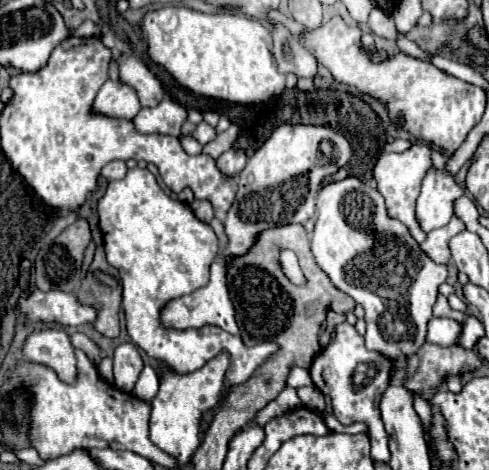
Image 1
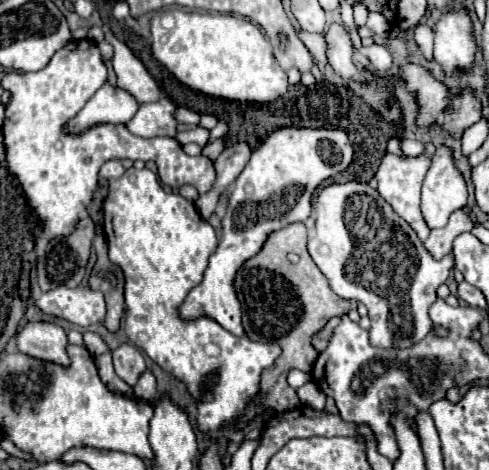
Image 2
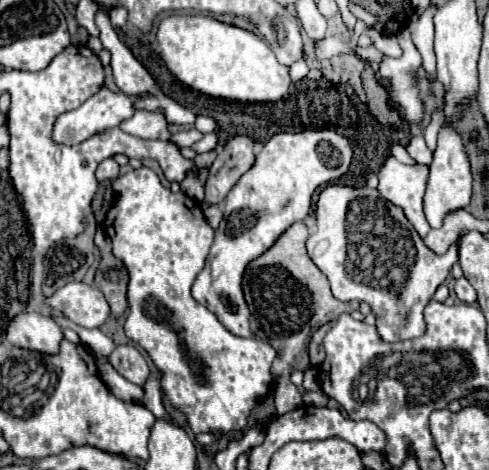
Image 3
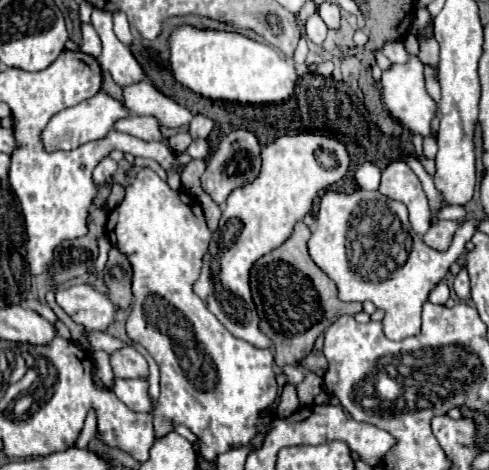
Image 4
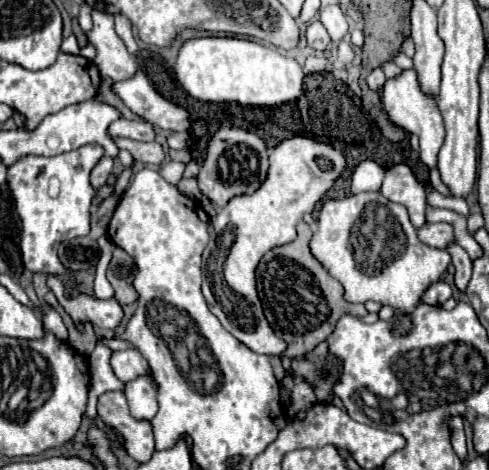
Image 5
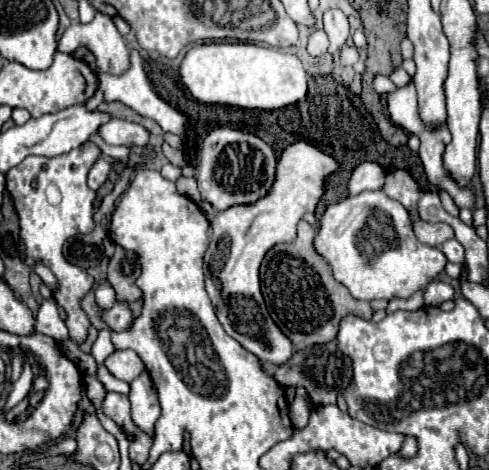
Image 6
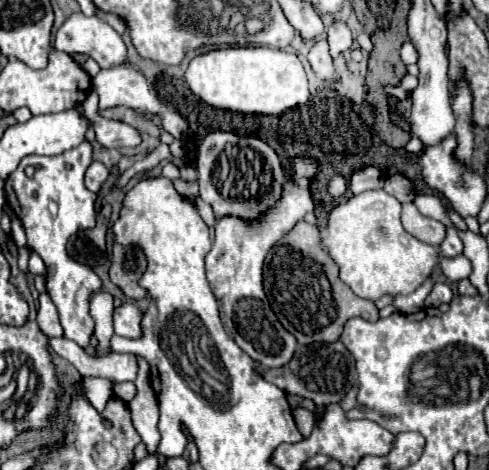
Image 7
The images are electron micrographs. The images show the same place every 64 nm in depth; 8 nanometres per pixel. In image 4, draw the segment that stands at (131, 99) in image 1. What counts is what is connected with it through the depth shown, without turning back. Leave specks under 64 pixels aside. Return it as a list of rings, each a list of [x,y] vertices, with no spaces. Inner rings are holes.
[[[98,92],[96,96],[92,96],[90,100],[80,102],[78,106],[66,108],[62,112],[58,112],[56,116],[52,116],[52,120],[48,120],[44,132],[40,134],[40,142],[44,144],[46,152],[54,152],[54,150],[74,150],[86,142],[92,140],[102,140],[114,126],[116,120],[130,116],[130,112],[124,108],[122,102],[114,100],[112,96]]]

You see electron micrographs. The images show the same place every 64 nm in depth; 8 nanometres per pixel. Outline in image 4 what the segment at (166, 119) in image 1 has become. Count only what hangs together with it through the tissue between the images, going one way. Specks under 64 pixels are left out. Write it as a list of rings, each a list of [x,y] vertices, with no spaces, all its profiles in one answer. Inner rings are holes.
[[[128,116],[128,118],[122,118],[122,120],[118,120],[114,124],[114,130],[130,134],[130,136],[146,140],[146,142],[150,142],[150,140],[162,140],[160,124],[152,116]]]

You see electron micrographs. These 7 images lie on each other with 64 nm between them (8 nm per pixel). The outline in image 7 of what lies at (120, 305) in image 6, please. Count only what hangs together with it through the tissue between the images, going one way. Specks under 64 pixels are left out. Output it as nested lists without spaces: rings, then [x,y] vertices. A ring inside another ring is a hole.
[[[124,302],[120,308],[114,310],[114,330],[118,336],[124,338],[140,338],[140,322],[142,322],[144,312],[132,304],[132,302]]]

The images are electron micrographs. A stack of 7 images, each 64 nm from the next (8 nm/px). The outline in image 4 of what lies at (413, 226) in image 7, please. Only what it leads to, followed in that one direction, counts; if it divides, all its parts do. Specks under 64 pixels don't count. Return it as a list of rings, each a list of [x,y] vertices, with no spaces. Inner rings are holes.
[[[440,220],[436,224],[430,226],[430,230],[422,236],[424,244],[434,248],[434,250],[448,250],[452,236],[456,232],[456,228],[460,226],[460,222],[452,222],[452,220]]]

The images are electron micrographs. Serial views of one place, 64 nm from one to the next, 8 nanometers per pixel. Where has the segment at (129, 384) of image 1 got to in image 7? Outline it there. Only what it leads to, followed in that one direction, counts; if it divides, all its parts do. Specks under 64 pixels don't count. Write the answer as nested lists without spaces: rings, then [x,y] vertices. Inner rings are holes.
[[[48,338],[48,342],[50,342],[50,348],[58,356],[66,358],[84,378],[100,376],[110,382],[136,380],[138,362],[134,354],[110,352],[106,356],[90,356],[76,342],[70,342],[66,338]]]

